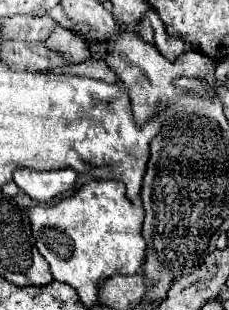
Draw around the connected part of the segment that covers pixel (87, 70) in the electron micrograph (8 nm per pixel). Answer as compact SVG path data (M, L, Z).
M102 60L87 61L73 66L65 66L63 68L52 68L49 71L54 74L69 74L101 79L105 82L109 82L109 84L117 83L116 74Z

